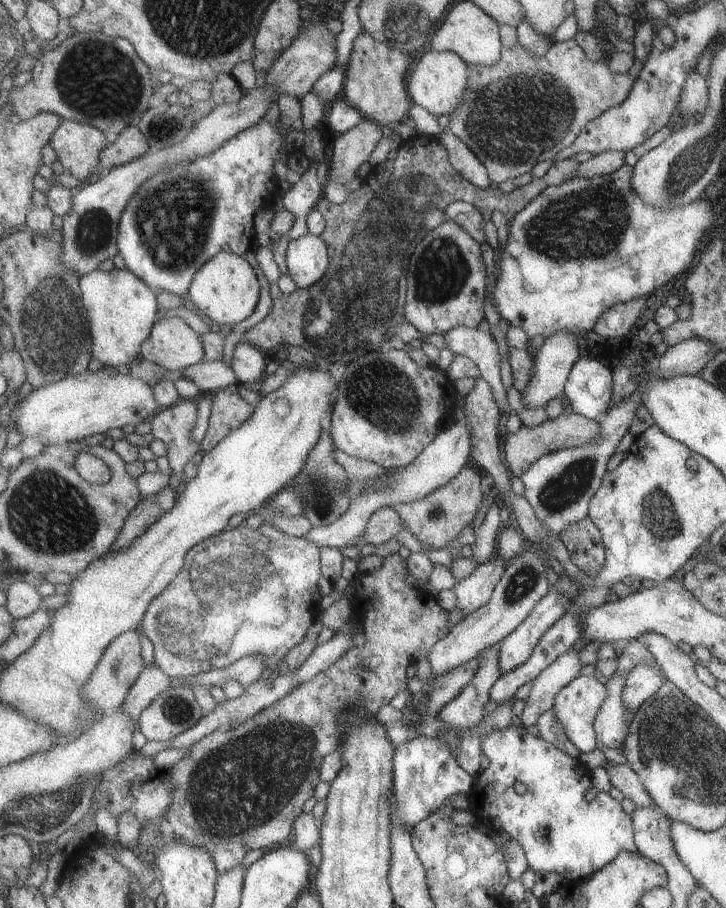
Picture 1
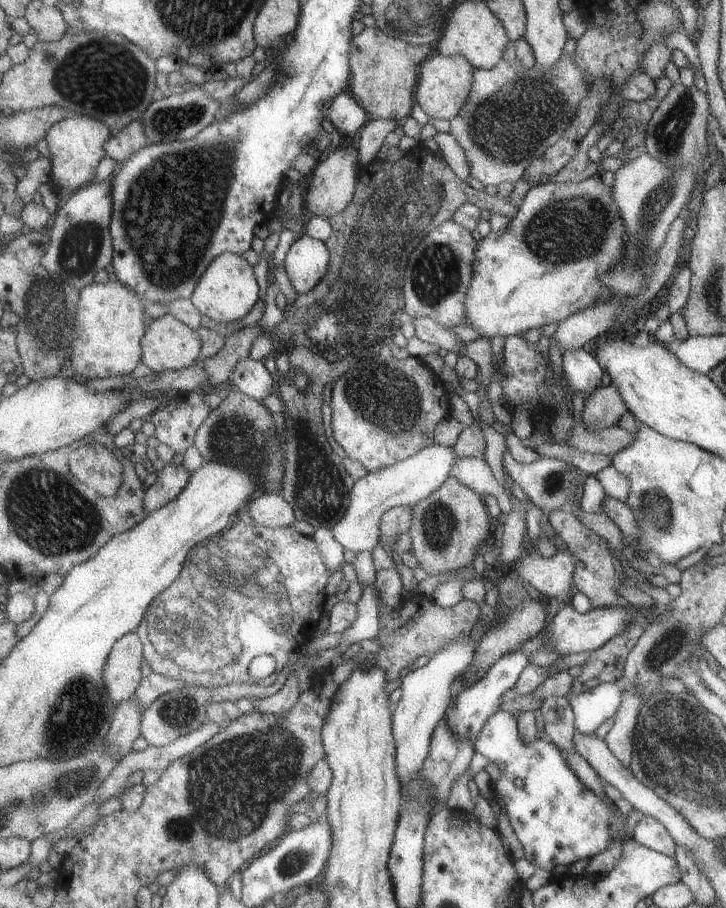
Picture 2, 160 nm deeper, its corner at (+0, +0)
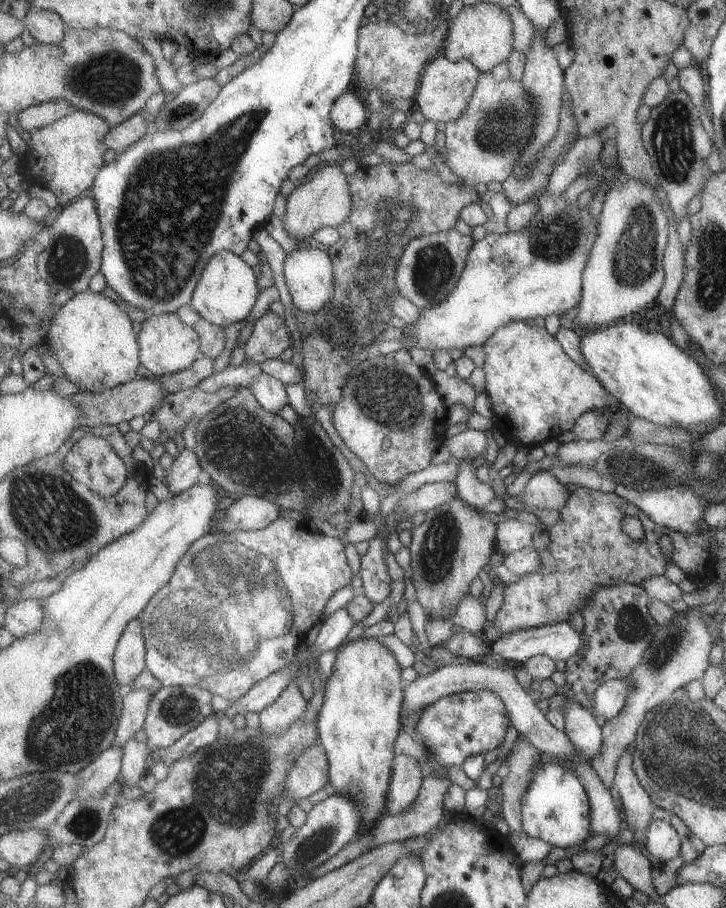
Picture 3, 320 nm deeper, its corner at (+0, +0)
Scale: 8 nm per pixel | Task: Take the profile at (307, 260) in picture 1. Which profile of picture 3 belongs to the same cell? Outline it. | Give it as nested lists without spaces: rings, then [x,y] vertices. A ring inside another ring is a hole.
[[[312,246],[293,250],[286,258],[284,267],[294,304],[303,312],[317,315],[317,312],[324,309],[334,299],[336,289],[334,264],[327,250],[314,249]]]

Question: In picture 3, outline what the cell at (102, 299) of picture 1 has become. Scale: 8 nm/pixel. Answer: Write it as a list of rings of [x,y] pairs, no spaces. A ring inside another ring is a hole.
[[[87,290],[64,296],[44,342],[56,351],[65,378],[81,391],[110,391],[124,385],[137,377],[137,368],[142,364],[141,345],[131,318],[102,292]]]

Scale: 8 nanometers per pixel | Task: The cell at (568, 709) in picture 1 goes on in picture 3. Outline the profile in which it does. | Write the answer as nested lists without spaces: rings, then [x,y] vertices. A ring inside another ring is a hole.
[[[611,679],[596,688],[593,706],[589,712],[597,719],[599,716],[610,719],[614,717],[625,704],[625,697],[629,694],[630,684],[625,679]]]

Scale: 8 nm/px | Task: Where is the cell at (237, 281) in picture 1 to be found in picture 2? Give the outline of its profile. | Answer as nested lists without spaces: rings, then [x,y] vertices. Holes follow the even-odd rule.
[[[224,252],[207,268],[191,299],[203,315],[217,321],[221,326],[245,318],[259,302],[259,282],[255,278],[253,265],[244,255]]]

